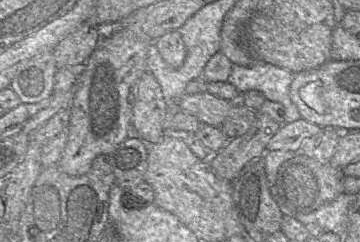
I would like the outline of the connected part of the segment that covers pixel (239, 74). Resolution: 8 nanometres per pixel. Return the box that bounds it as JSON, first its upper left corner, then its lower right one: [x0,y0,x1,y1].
[228,61,301,123]

